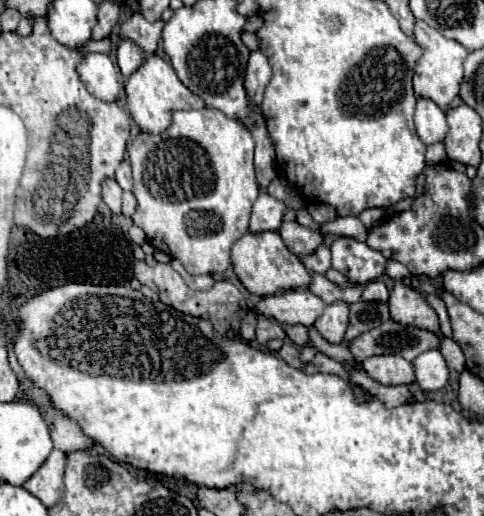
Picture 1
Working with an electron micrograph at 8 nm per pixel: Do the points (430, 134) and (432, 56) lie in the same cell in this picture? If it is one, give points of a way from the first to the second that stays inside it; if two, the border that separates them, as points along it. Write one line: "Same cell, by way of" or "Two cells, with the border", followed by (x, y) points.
Two cells, with the border (416, 97), (430, 98), (431, 100), (435, 101), (435, 104), (438, 104), (444, 111), (446, 111)

